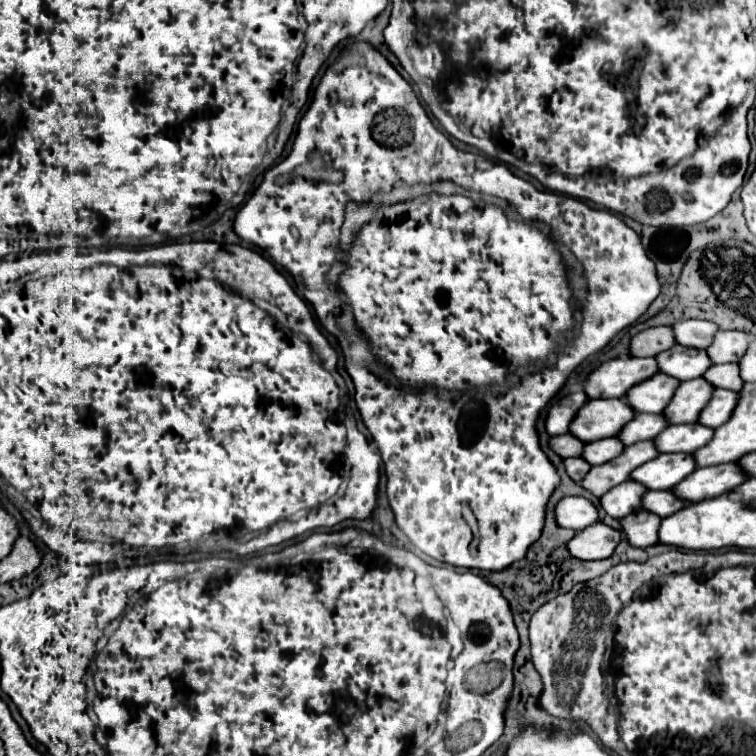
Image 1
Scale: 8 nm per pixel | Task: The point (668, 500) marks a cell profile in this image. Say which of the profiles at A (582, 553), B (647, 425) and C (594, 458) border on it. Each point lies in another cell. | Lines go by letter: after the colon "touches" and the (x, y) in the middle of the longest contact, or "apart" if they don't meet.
A: apart
B: apart
C: apart

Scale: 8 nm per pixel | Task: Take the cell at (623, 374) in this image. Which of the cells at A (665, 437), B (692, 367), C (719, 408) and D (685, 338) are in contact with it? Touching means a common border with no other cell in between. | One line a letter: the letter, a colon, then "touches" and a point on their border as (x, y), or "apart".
A: apart
B: touches (655, 364)
C: apart
D: apart

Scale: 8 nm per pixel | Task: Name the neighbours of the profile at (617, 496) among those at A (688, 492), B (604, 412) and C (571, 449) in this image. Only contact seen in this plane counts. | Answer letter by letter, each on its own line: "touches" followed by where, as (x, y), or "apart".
A: apart
B: apart
C: apart

